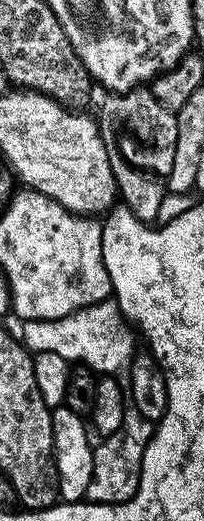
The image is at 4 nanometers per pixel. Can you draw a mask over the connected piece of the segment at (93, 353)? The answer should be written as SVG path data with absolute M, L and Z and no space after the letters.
M113 299L102 301L99 305L91 305L88 309L81 309L79 313L63 317L61 321L24 321L21 322L20 328L21 340L31 354L55 352L56 355L66 357L66 337L82 337L78 341L78 353L86 357L85 364L91 370L98 371L98 368L102 368L103 374L113 375L123 383L130 380L132 353L126 350L125 337L132 329L126 318L118 312L118 302Z

